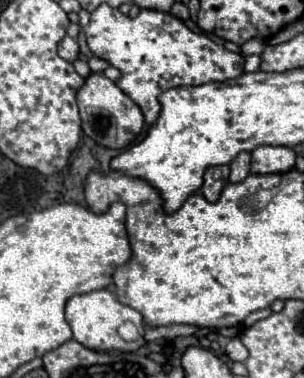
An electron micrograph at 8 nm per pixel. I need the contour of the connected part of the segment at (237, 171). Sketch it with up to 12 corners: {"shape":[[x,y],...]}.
{"shape":[[251,153],[231,161],[229,181],[243,181],[251,173]]}

